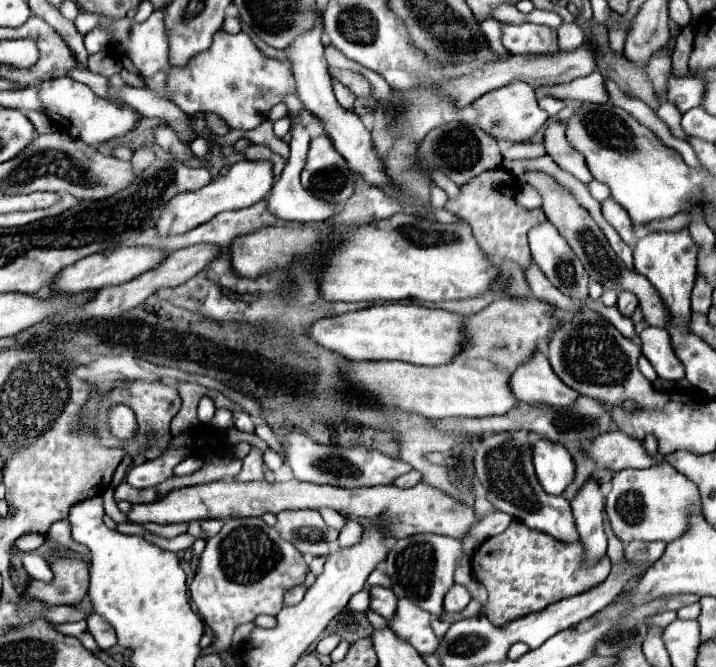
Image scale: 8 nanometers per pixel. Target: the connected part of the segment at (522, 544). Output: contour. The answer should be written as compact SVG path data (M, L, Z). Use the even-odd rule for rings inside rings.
M513 521L501 535L485 539L471 559L475 579L485 585L489 593L481 615L493 625L503 625L527 613L541 611L549 603L595 587L609 575L609 557L605 555L597 563L587 563L583 557L585 547L581 543L559 543L545 533L525 527L521 521Z

